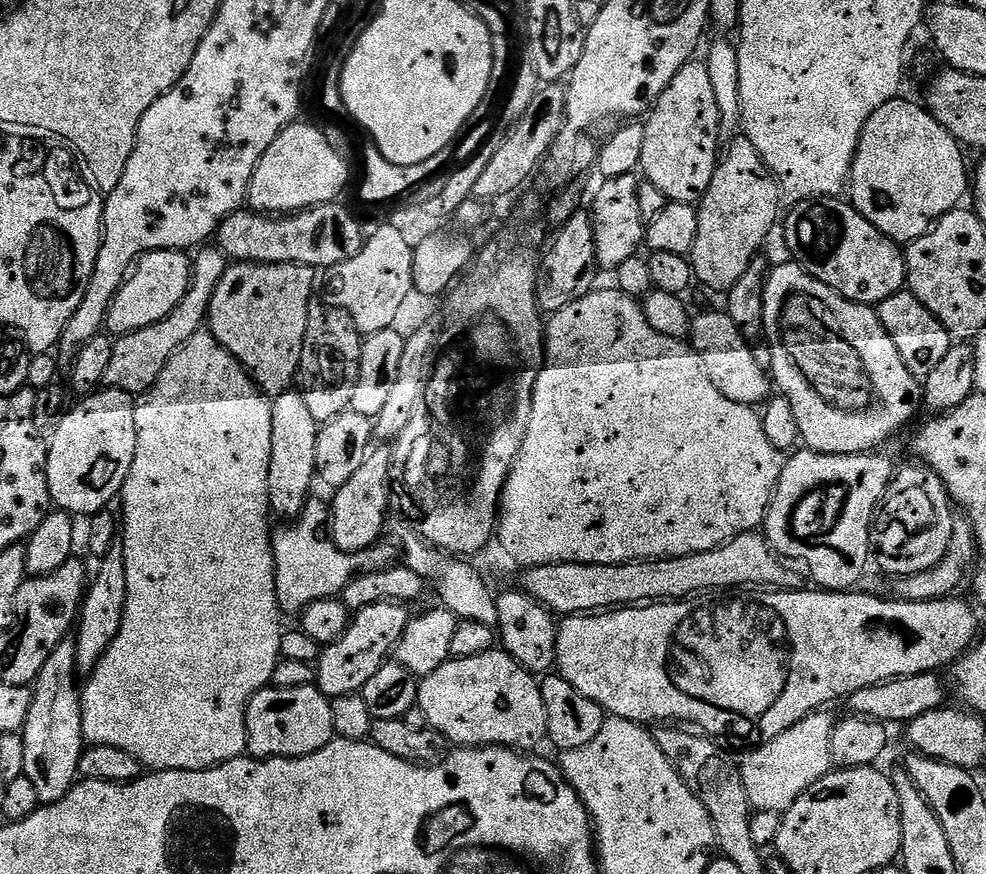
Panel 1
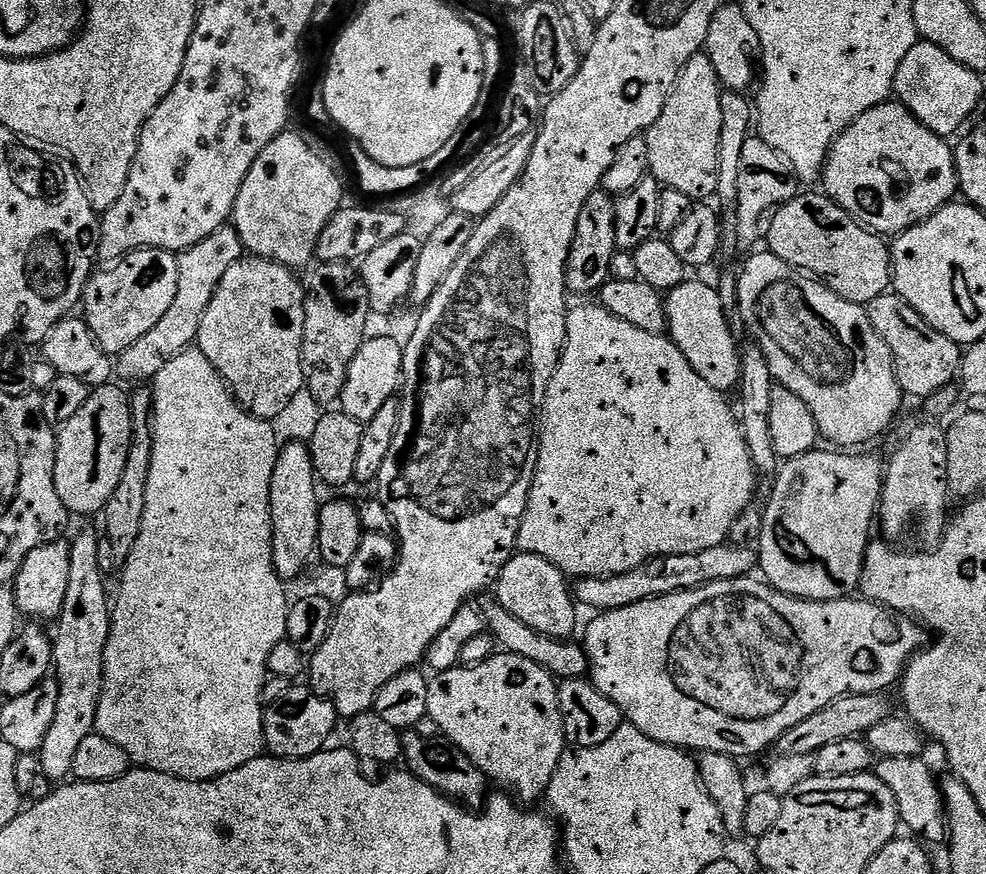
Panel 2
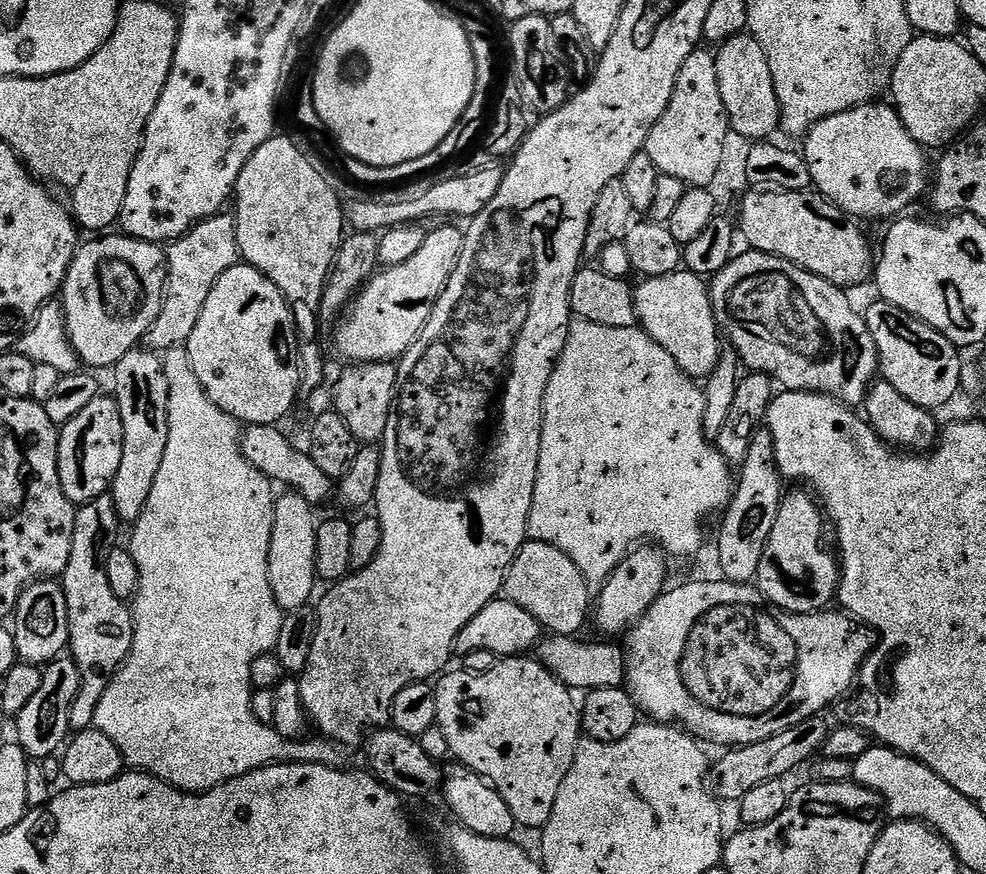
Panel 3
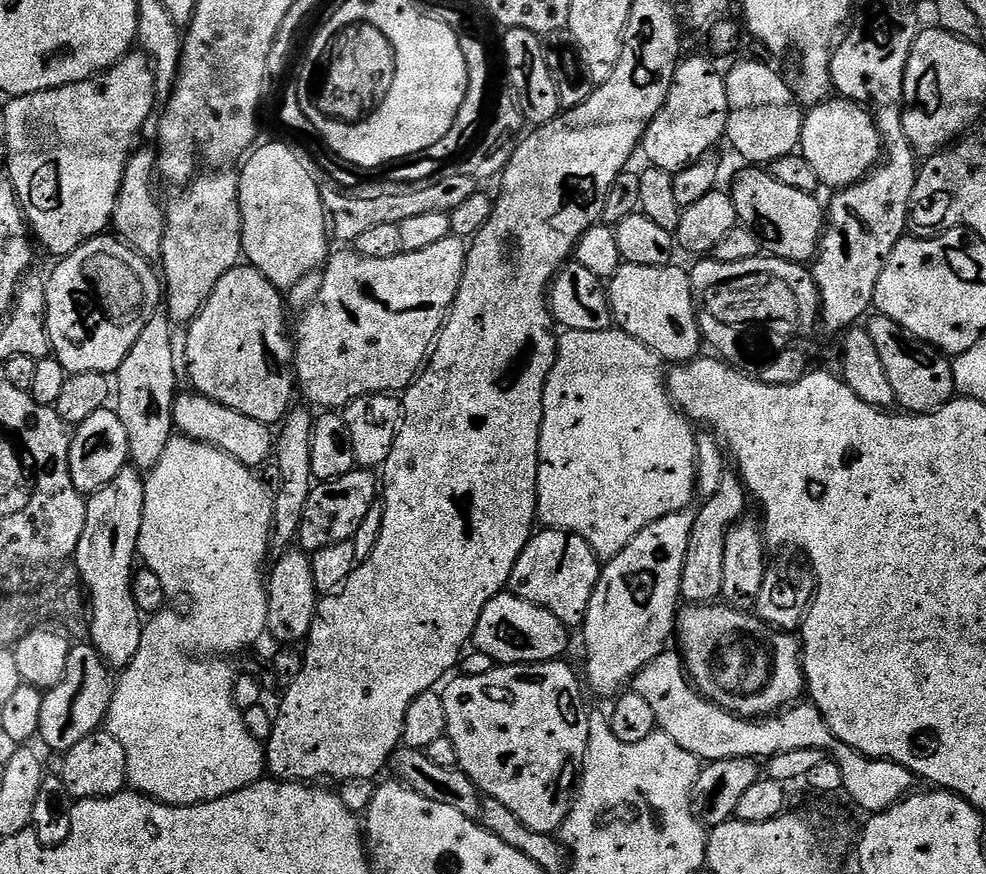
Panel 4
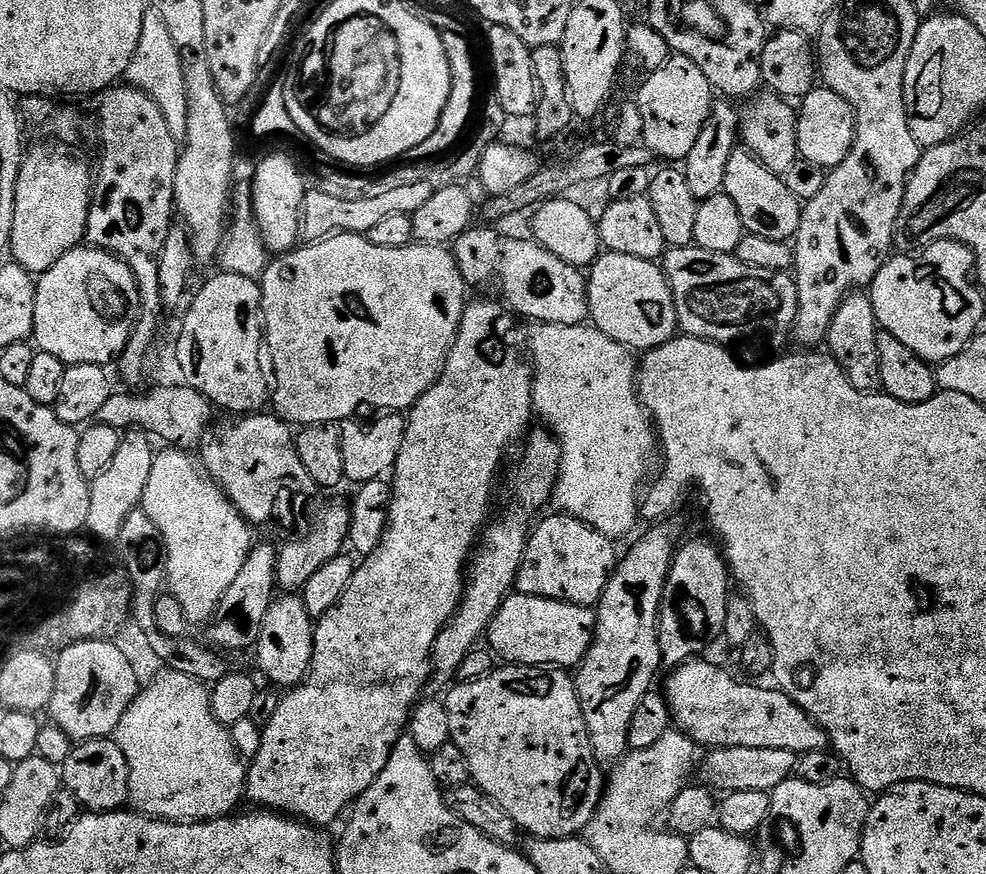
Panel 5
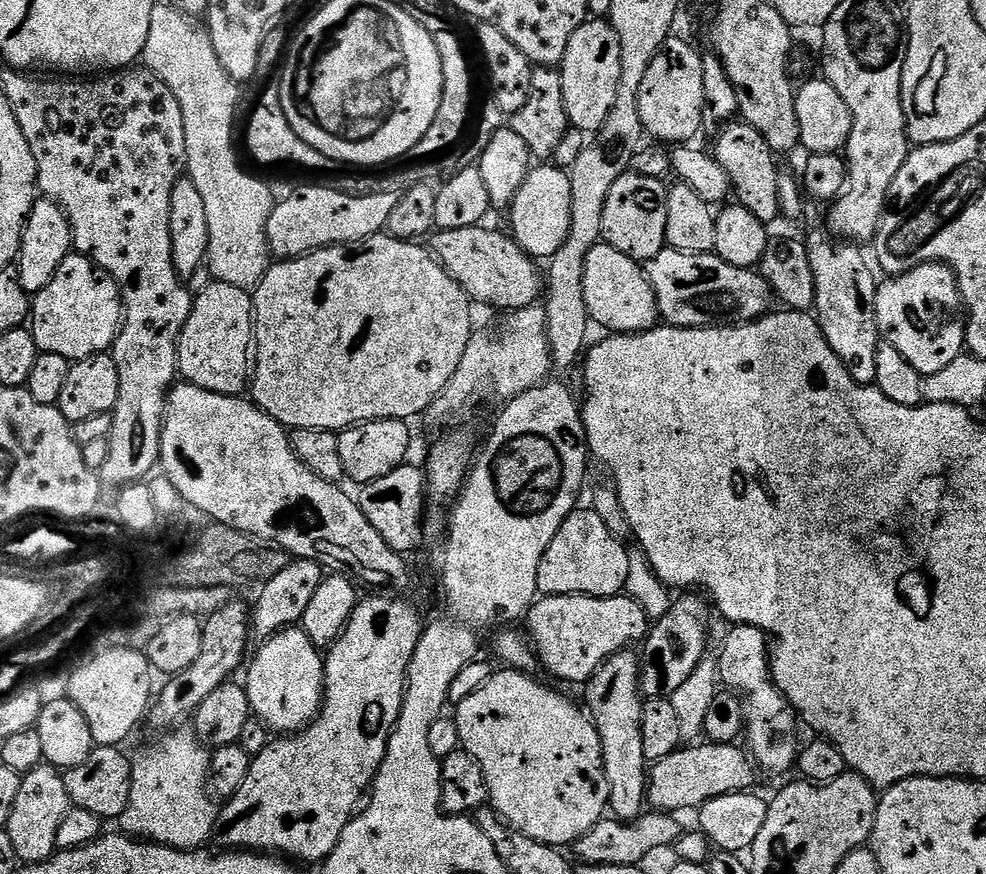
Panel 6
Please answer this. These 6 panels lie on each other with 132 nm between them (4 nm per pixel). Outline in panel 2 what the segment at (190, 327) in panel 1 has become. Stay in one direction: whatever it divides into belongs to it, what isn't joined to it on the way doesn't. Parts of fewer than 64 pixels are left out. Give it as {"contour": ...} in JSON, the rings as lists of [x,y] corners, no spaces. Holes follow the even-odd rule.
{"contour":[[[232,226],[214,230],[214,234],[210,234],[210,238],[202,238],[202,242],[198,242],[187,248],[185,252],[179,253],[176,256],[178,262],[178,294],[174,294],[174,306],[170,306],[170,310],[166,310],[166,314],[162,314],[162,319],[148,333],[142,334],[142,338],[138,338],[138,342],[134,342],[134,346],[126,346],[126,350],[115,357],[115,375],[119,379],[121,376],[124,380],[151,382],[155,380],[158,370],[162,370],[162,366],[166,366],[166,362],[170,362],[170,358],[178,358],[178,354],[182,354],[188,348],[193,347],[196,344],[198,330],[202,326],[202,314],[206,314],[206,306],[210,306],[210,298],[214,298],[214,290],[218,290],[218,286],[222,282],[222,274],[226,274],[226,270],[230,270],[230,266],[234,266],[234,262],[245,259],[245,256],[246,249],[242,238]]]}

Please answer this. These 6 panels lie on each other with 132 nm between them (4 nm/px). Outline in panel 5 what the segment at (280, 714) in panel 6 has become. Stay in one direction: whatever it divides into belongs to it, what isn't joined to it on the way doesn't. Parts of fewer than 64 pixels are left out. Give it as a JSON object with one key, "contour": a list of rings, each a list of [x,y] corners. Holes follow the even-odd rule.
{"contour":[[[280,594],[275,597],[262,622],[262,634],[254,649],[254,657],[260,663],[264,676],[273,680],[272,684],[280,690],[292,690],[304,683],[312,667],[314,650],[314,619],[308,612],[303,599],[296,594]]]}

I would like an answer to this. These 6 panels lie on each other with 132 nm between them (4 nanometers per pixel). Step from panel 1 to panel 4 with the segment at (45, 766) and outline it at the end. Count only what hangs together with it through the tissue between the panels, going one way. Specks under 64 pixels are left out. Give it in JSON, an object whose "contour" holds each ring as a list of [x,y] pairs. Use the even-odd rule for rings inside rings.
{"contour":[[[129,466],[123,468],[109,484],[102,486],[102,490],[87,497],[86,530],[82,530],[74,557],[90,601],[90,643],[112,670],[127,668],[134,654],[138,654],[144,633],[145,621],[132,593],[132,577],[142,530],[144,481],[140,469]]]}

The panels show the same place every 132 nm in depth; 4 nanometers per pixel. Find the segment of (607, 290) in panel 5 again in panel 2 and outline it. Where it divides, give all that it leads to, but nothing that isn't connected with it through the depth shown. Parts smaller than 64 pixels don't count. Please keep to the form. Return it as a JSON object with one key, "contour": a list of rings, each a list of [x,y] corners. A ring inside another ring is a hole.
{"contour":[[[685,279],[683,284],[672,289],[666,296],[668,309],[667,335],[676,343],[678,350],[690,362],[690,366],[714,390],[728,394],[739,385],[740,382],[740,348],[732,337],[733,325],[723,313],[722,301],[717,289],[710,283],[703,284],[700,280]]]}

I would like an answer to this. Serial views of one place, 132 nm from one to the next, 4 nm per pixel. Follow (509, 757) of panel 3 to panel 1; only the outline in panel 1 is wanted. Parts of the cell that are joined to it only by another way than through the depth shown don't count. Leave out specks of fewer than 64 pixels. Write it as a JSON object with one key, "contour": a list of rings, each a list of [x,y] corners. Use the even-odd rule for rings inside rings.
{"contour":[[[493,650],[478,654],[474,658],[461,660],[450,658],[438,670],[419,681],[418,702],[426,710],[428,726],[441,732],[453,745],[465,748],[515,748],[536,750],[540,743],[548,740],[546,706],[542,703],[540,680],[527,672],[508,652]]]}

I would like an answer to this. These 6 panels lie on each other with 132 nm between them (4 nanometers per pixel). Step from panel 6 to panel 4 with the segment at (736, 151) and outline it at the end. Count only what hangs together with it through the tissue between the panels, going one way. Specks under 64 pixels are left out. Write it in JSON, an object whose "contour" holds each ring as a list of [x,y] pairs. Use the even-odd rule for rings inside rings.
{"contour":[[[748,166],[744,169],[745,172],[730,187],[737,221],[756,235],[767,255],[792,260],[796,264],[811,261],[817,255],[820,239],[824,237],[825,205],[820,205],[811,192],[782,186],[782,182],[774,179],[763,167]]]}

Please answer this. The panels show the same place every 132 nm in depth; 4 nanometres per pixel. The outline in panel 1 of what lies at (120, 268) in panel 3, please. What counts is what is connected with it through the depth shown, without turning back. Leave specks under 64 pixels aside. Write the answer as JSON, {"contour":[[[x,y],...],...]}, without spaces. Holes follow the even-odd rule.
{"contour":[[[165,250],[146,252],[135,261],[130,275],[116,292],[108,311],[107,331],[119,338],[134,330],[142,330],[162,318],[166,318],[182,302],[188,284],[192,281],[192,260],[183,251]]]}

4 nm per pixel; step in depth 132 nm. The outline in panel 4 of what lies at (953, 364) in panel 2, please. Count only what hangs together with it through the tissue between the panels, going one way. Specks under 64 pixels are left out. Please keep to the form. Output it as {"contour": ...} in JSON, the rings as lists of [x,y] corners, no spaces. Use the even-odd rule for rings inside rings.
{"contour":[[[876,314],[867,321],[866,327],[870,338],[874,338],[874,347],[878,350],[878,358],[882,358],[882,366],[886,369],[886,378],[890,378],[890,386],[894,386],[896,404],[908,414],[927,414],[953,399],[954,370],[952,360],[940,349],[912,336],[898,322]]]}

